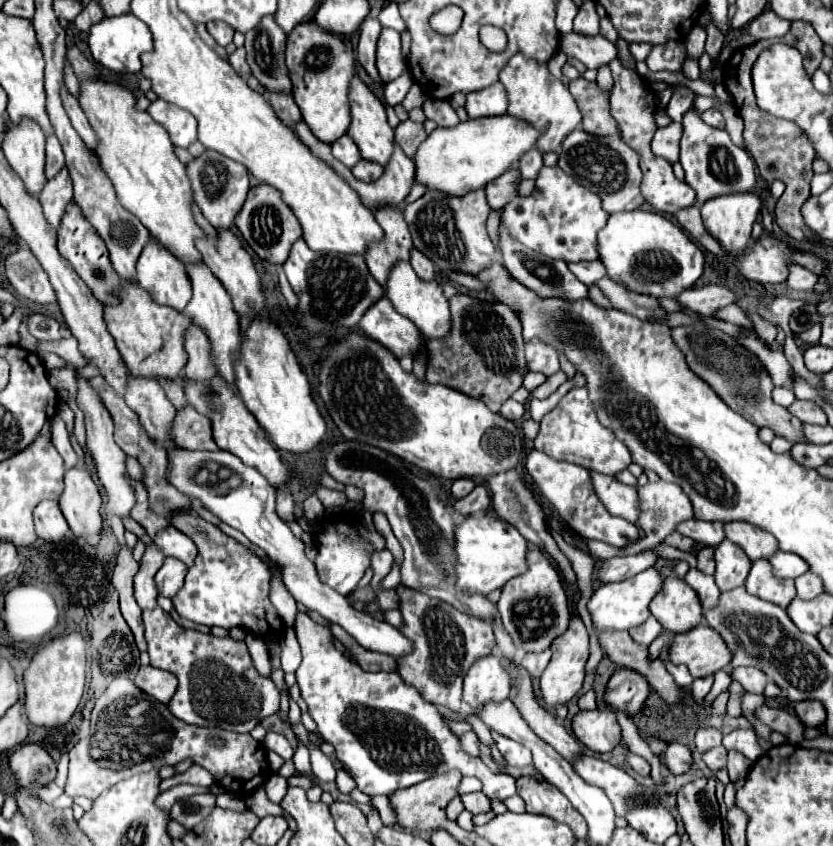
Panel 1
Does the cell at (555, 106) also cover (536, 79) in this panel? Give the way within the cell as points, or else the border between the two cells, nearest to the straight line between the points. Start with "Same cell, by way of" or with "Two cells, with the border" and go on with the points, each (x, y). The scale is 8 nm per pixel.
Same cell, by way of (542, 95)

